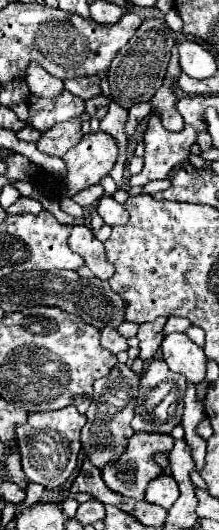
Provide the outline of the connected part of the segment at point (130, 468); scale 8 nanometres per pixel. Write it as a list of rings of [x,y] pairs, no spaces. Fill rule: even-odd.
[[[136,433],[134,437],[128,439],[128,447],[124,451],[124,457],[118,457],[118,461],[114,463],[108,463],[102,467],[102,479],[104,483],[124,495],[124,497],[132,497],[132,499],[144,499],[144,491],[146,491],[146,485],[160,477],[164,473],[164,467],[158,465],[154,461],[154,455],[156,453],[170,453],[172,451],[172,445],[174,445],[174,439],[170,435],[158,435],[158,433]],[[122,461],[126,465],[122,465]]]

